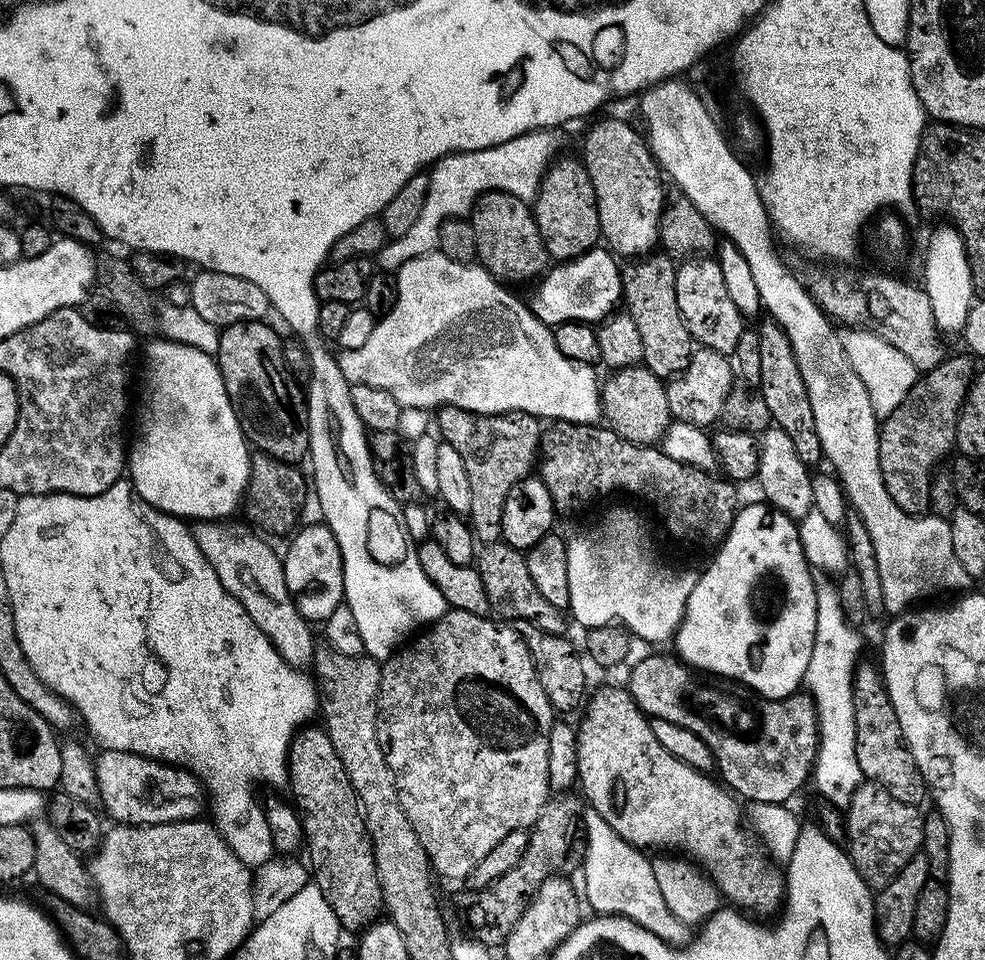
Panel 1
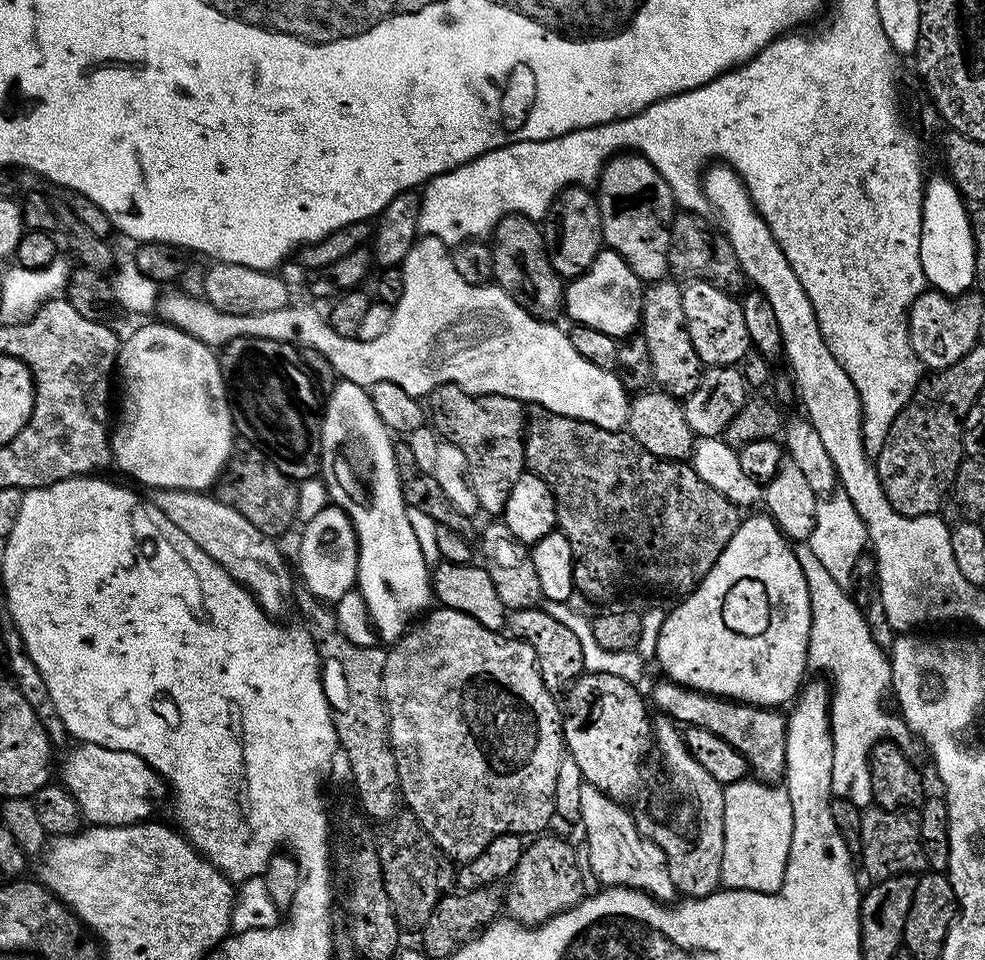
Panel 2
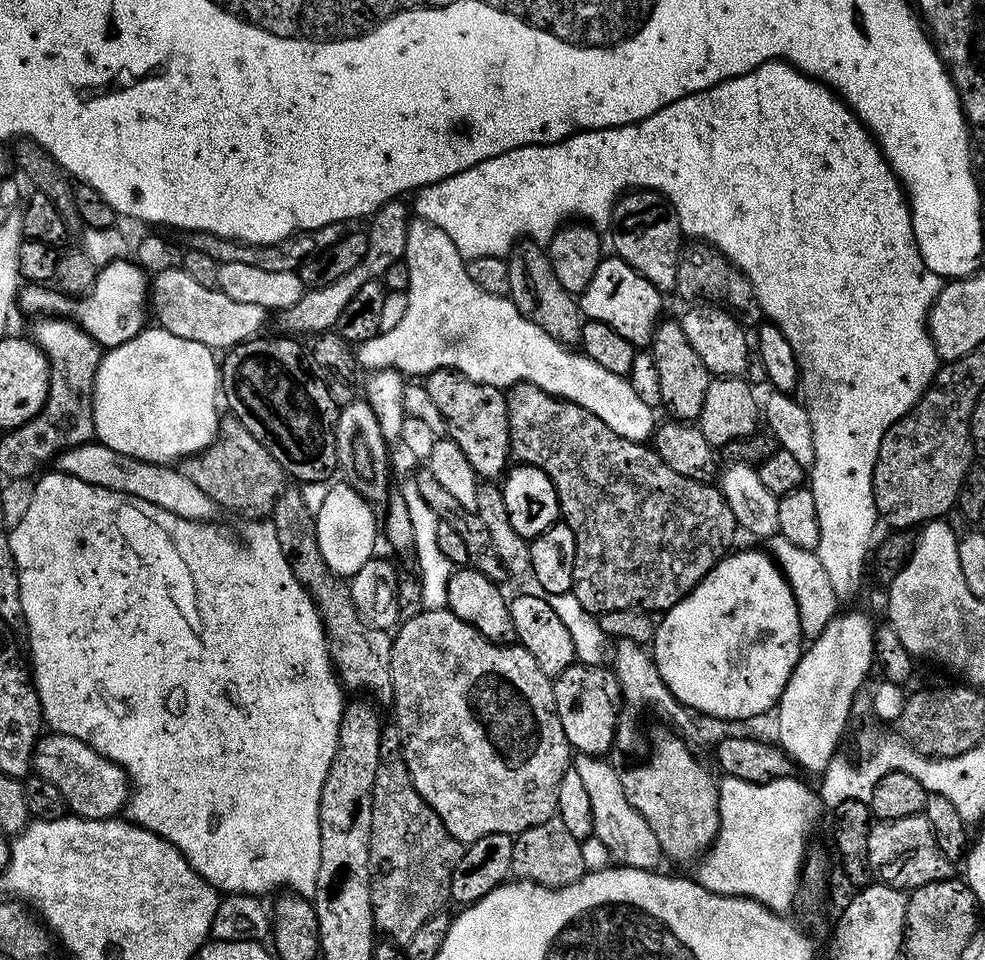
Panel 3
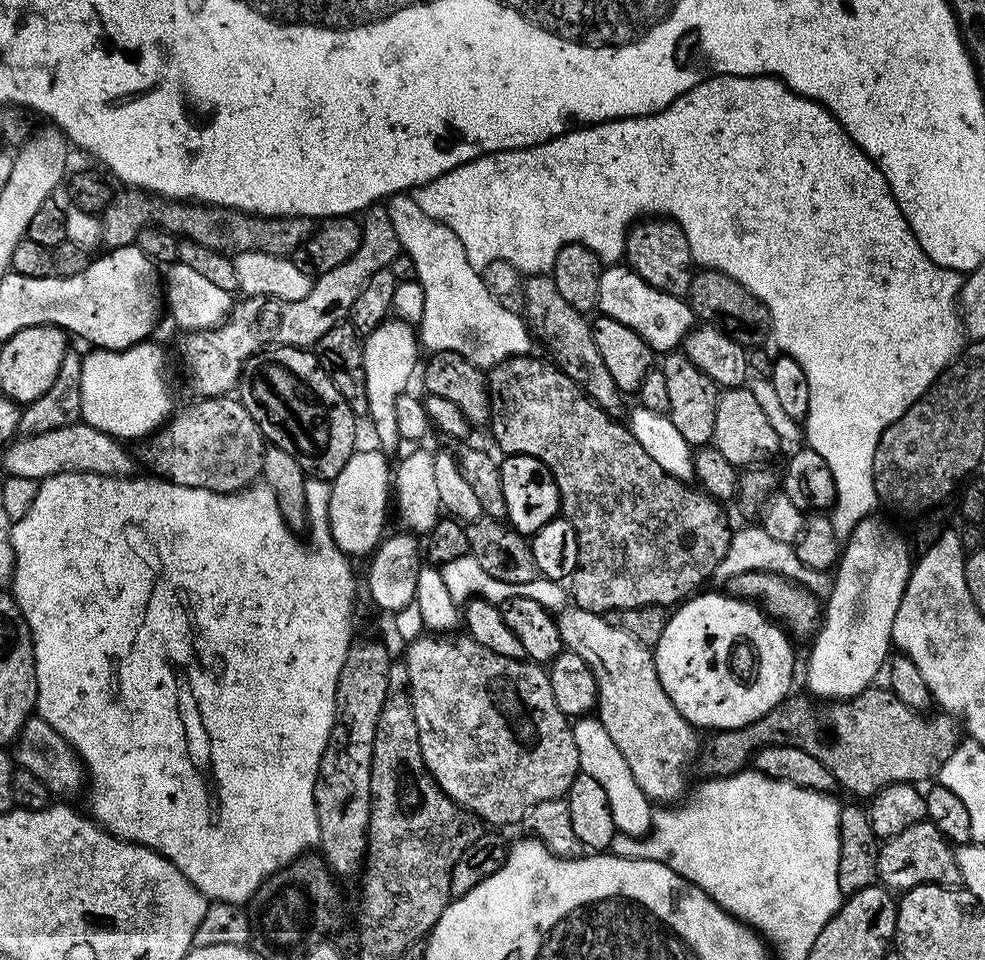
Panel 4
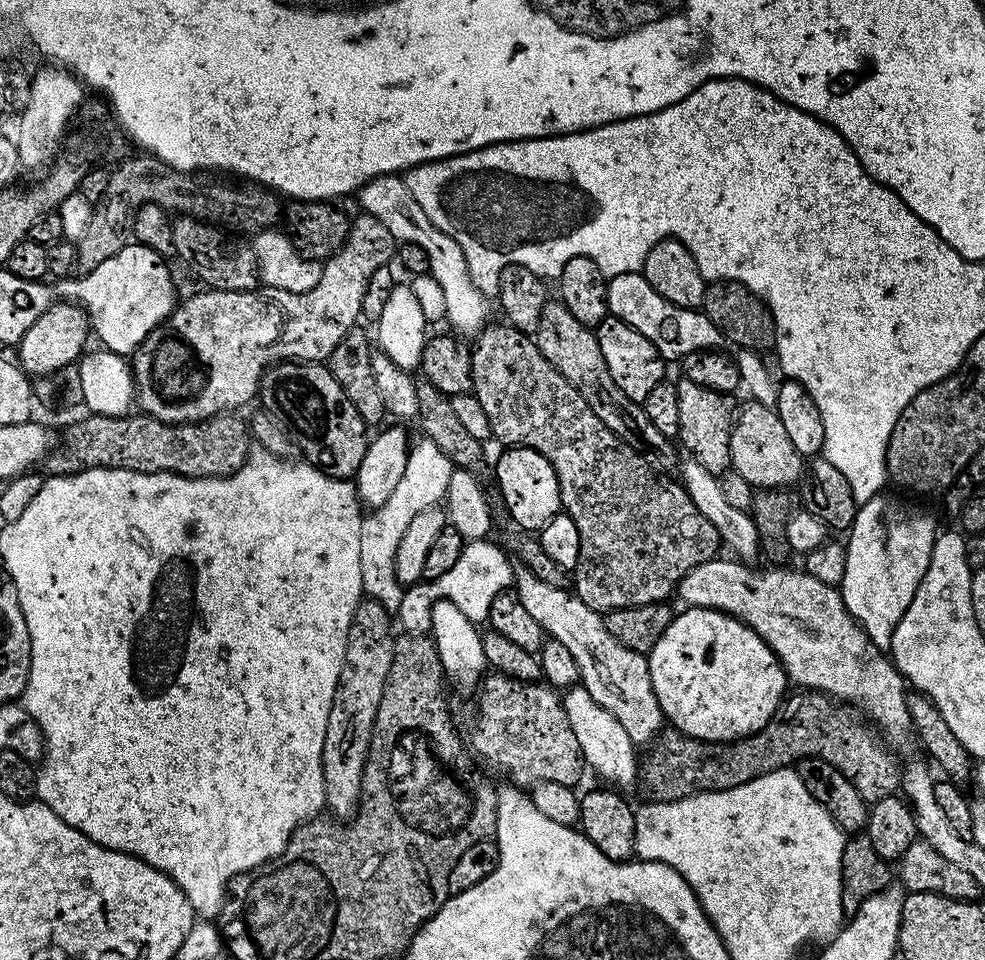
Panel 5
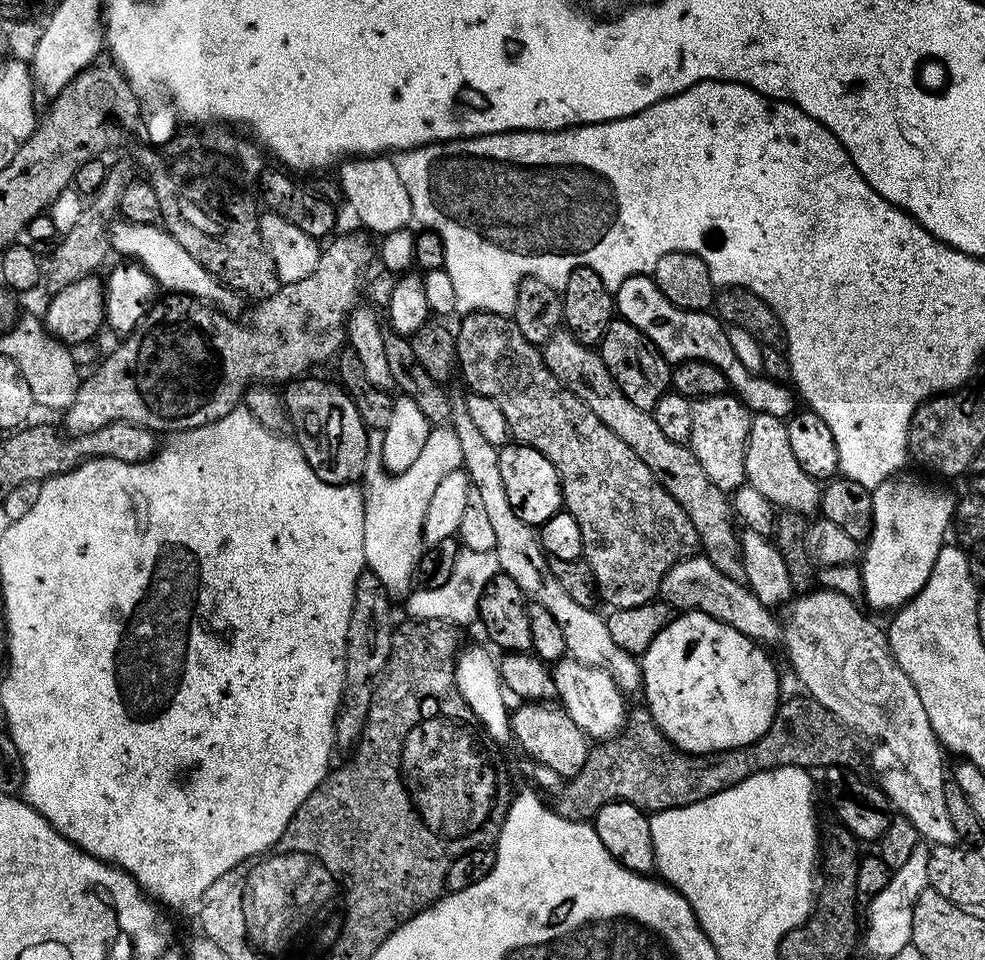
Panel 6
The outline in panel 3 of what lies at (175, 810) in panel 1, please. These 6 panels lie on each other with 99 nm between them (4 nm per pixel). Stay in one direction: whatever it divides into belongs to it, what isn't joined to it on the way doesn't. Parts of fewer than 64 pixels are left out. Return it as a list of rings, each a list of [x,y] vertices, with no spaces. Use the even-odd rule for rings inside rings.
[[[49,731],[41,735],[32,754],[32,768],[35,775],[62,791],[65,807],[73,815],[86,820],[107,820],[119,815],[130,795],[130,781],[122,766],[70,734]]]

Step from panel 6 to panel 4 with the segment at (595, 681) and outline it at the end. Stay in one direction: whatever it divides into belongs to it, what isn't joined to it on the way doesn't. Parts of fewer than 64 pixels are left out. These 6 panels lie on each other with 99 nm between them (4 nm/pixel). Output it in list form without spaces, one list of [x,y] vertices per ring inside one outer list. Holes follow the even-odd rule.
[[[580,718],[572,724],[574,746],[578,746],[580,771],[585,776],[594,778],[602,790],[606,790],[606,802],[610,802],[610,814],[614,818],[617,833],[633,838],[647,836],[652,829],[653,801],[634,782],[634,774],[630,774],[630,766],[626,766],[626,758],[614,746],[610,734],[602,726],[599,718]]]

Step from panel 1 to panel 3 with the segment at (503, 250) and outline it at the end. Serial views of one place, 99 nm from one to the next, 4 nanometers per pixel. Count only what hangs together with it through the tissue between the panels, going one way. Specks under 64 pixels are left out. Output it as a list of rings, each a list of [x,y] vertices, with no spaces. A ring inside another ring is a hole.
[[[524,242],[512,249],[507,261],[510,278],[507,297],[512,305],[558,343],[565,346],[579,345],[585,317],[581,313],[577,297],[568,292],[562,282],[558,282],[547,251],[539,243]]]

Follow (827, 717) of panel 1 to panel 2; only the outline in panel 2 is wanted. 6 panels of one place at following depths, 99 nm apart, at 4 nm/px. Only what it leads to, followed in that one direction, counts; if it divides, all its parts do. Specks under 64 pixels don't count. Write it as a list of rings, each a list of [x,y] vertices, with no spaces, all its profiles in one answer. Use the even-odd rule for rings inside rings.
[[[807,542],[797,543],[795,549],[798,566],[802,566],[802,574],[806,574],[806,586],[810,590],[808,668],[816,671],[813,673],[823,674],[831,684],[830,715],[834,738],[832,795],[863,805],[864,796],[866,800],[866,794],[872,791],[868,758],[872,755],[873,746],[891,742],[904,752],[916,754],[916,751],[921,751],[922,744],[908,729],[903,716],[891,716],[884,709],[884,695],[887,697],[892,687],[892,661],[889,653],[874,642],[874,634],[870,634],[868,618],[861,605],[856,603],[845,585],[834,582],[833,576],[824,569]]]

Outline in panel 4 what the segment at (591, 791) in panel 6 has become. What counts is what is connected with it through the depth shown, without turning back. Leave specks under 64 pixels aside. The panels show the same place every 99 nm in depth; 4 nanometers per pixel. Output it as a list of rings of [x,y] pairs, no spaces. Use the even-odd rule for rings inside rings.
[[[873,686],[867,688],[865,692],[851,696],[849,700],[833,703],[826,707],[828,709],[821,716],[812,709],[811,699],[808,701],[789,698],[774,710],[770,710],[770,714],[758,718],[745,728],[731,728],[729,732],[716,732],[713,735],[712,748],[705,747],[699,753],[698,768],[700,764],[701,777],[733,776],[735,772],[745,771],[749,767],[756,752],[773,744],[785,744],[798,747],[812,755],[818,762],[822,762],[826,770],[833,775],[835,783],[840,788],[842,786],[846,791],[853,792],[856,795],[853,797],[856,798],[870,798],[875,792],[891,784],[919,785],[920,780],[931,781],[939,773],[946,758],[954,754],[956,745],[960,743],[961,725],[947,714],[939,714],[940,716],[934,717],[933,720],[927,720],[923,711],[910,708],[907,704],[900,704],[891,690],[881,688]]]

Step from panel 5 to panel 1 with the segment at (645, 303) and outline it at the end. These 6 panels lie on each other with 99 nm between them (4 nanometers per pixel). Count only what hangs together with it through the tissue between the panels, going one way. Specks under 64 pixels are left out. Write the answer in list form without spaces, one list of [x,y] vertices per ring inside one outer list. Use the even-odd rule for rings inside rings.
[[[597,246],[586,254],[576,256],[549,267],[539,277],[538,285],[532,292],[530,307],[537,318],[549,326],[577,320],[583,324],[599,325],[617,311],[624,294],[624,278],[617,257],[607,247]]]

